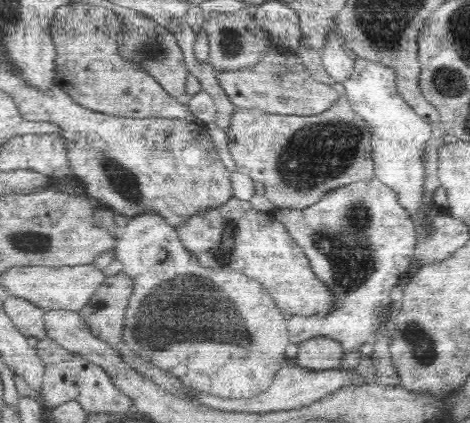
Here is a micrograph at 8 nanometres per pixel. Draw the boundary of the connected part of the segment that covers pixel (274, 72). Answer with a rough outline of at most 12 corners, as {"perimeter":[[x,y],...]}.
{"perimeter":[[273,40],[257,64],[218,71],[239,110],[313,116],[340,98]]}

